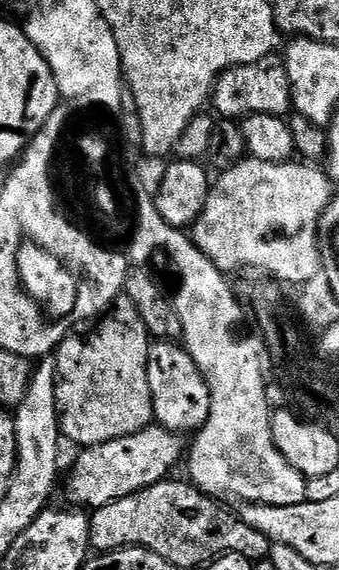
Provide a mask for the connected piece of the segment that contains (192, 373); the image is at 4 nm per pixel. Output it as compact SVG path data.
M154 343L150 346L150 354L148 355L148 363L150 364L146 368L146 384L150 386L150 394L152 395L152 403L154 404L154 421L163 429L170 430L171 433L179 435L187 435L186 433L193 434L195 431L202 428L206 420L209 417L210 407L210 393L209 387L206 385L205 379L201 375L201 371L197 369L196 363L193 362L192 358L186 353L185 348L178 343Z

